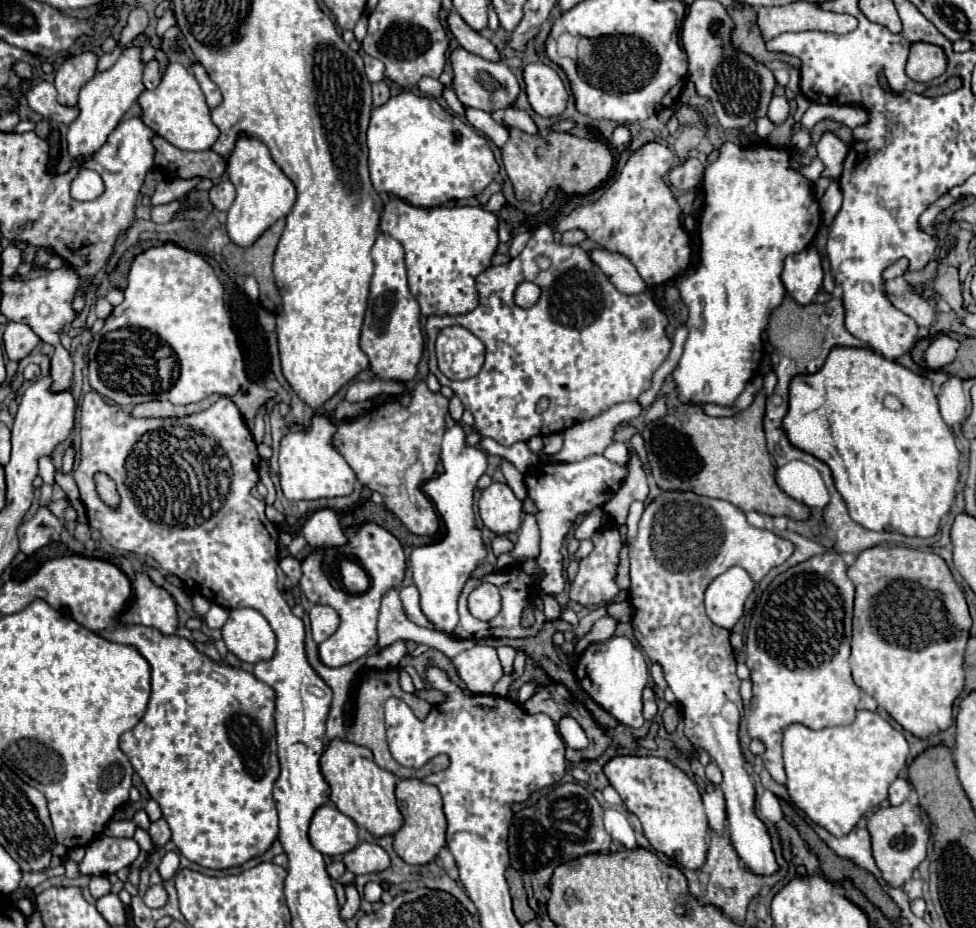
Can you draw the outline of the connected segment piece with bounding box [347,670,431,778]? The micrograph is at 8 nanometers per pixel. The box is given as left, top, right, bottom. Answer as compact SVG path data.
M375 670L375 672L369 674L369 676L363 680L363 684L359 686L359 692L357 692L357 716L355 716L355 724L347 730L347 740L353 742L353 744L359 744L359 746L369 748L369 750L373 752L373 756L375 756L375 762L377 762L381 768L393 772L393 774L399 776L399 778L425 778L425 776L431 772L429 766L423 766L423 768L419 768L419 770L415 770L415 768L405 768L405 766L401 766L399 762L395 762L395 760L391 758L391 752L389 752L387 740L385 740L385 724L383 724L383 704L385 704L385 700L391 698L391 696L401 698L401 700L409 700L409 706L411 706L411 710L413 710L415 714L429 714L429 710L431 710L431 704L429 704L429 702L425 702L425 700L421 700L421 698L417 698L417 696L407 694L407 692L401 690L397 670Z

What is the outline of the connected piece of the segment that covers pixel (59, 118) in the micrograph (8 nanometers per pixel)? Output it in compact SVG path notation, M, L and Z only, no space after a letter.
M47 80L39 82L37 86L21 82L21 92L25 94L31 110L41 114L43 118L49 118L55 122L65 122L65 124L71 124L77 118L77 108L61 106L55 98L55 86Z

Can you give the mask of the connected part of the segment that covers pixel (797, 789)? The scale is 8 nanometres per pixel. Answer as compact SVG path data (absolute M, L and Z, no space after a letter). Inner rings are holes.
M859 710L847 726L809 730L791 724L783 732L783 760L791 802L833 836L849 834L861 816L887 800L887 790L905 766L907 740L877 712Z

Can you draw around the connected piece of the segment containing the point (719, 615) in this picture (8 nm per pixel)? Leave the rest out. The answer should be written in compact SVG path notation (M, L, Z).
M733 566L725 574L717 576L707 592L705 592L705 606L707 606L707 616L725 630L731 630L737 620L743 616L745 610L745 600L753 592L755 582L751 576L739 568Z

